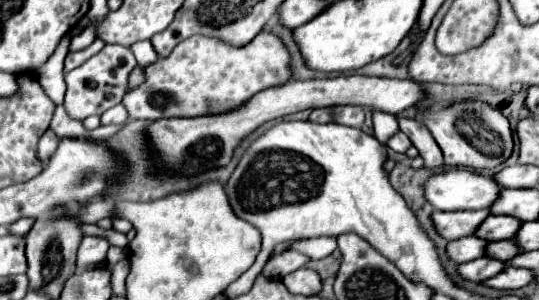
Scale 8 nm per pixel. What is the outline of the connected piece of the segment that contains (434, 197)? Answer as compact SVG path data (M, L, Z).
M452 169L432 175L426 181L426 199L438 211L490 209L504 187L492 177L472 173L468 169Z

